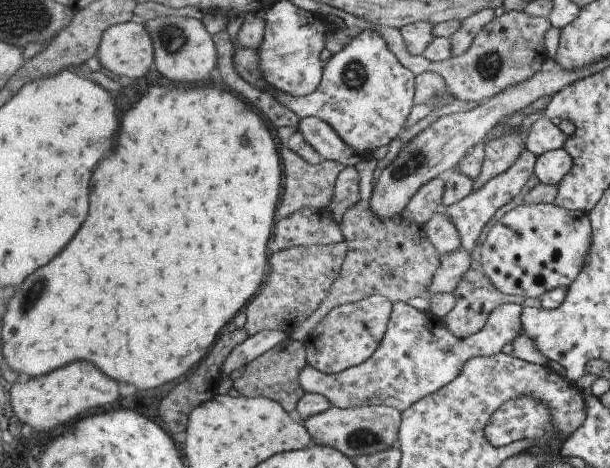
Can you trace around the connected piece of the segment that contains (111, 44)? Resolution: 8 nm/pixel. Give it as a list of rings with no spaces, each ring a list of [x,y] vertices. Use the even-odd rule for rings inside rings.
[[[136,19],[127,23],[111,26],[104,34],[97,52],[97,58],[102,67],[109,69],[115,75],[124,78],[140,78],[146,76],[155,63],[155,46],[145,22]]]

